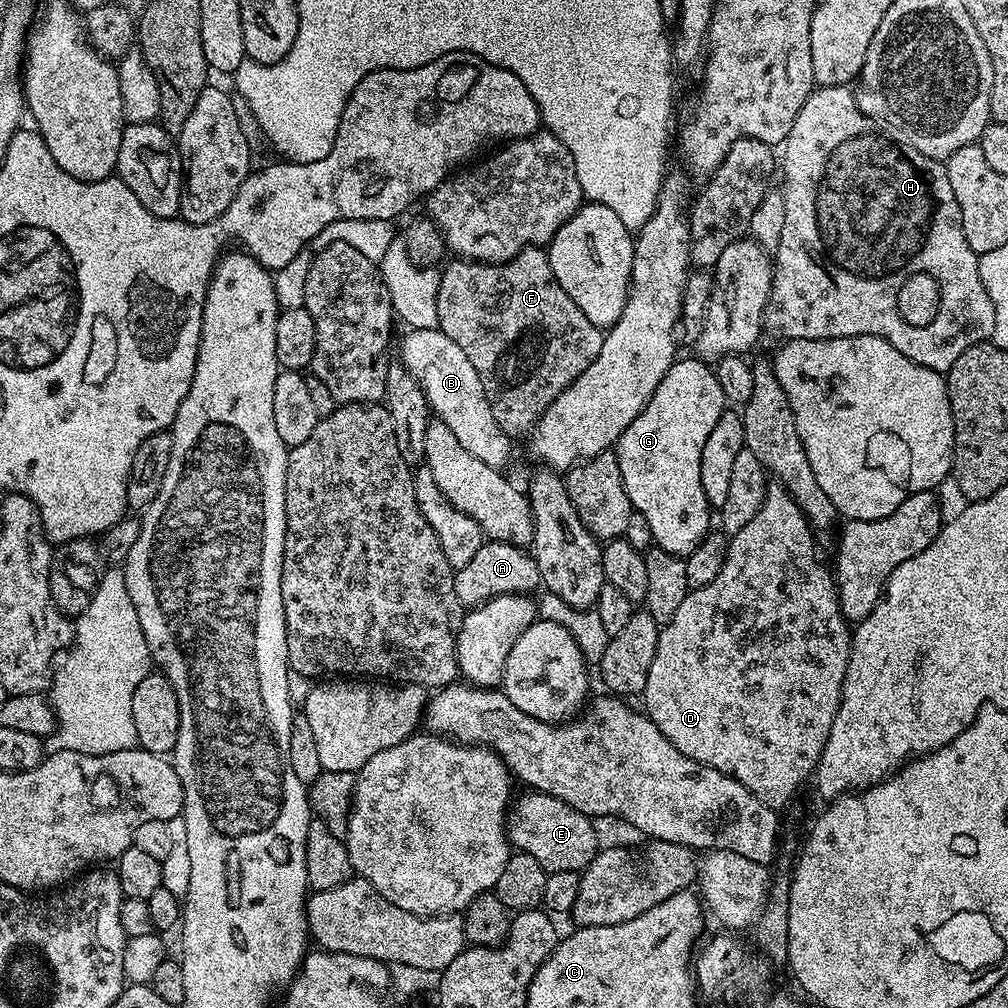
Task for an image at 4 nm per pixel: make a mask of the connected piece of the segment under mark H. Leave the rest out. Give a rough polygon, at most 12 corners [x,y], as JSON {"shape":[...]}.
{"shape":[[812,89],[763,331],[941,374],[994,302],[945,161]]}

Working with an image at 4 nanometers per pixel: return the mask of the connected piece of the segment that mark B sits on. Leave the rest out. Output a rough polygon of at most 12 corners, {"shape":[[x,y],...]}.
{"shape":[[439,327],[400,344],[435,419],[462,450],[507,469],[494,419],[466,350]]}

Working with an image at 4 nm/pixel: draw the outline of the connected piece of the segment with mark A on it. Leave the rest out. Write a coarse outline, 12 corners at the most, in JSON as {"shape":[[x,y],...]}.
{"shape":[[488,540],[455,569],[454,594],[471,610],[541,587],[527,547]]}

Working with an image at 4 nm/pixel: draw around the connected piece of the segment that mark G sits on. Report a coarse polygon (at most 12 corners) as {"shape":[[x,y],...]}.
{"shape":[[680,358],[614,445],[655,547],[710,531],[702,446],[726,410]]}

